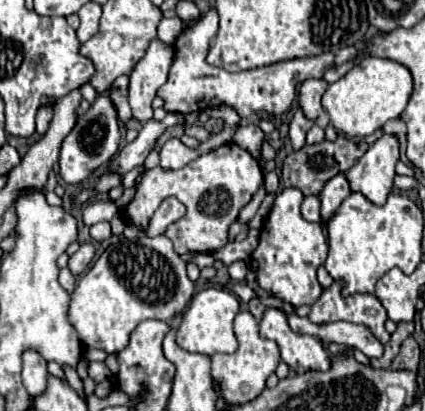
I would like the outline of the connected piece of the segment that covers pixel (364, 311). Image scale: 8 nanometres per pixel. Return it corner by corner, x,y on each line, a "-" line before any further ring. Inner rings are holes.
333,283
311,307
309,319
317,325
335,323
335,321
349,321
369,327
369,331
381,341
389,341
389,333
385,331
387,313
383,305
375,299
375,295
341,295
341,285

